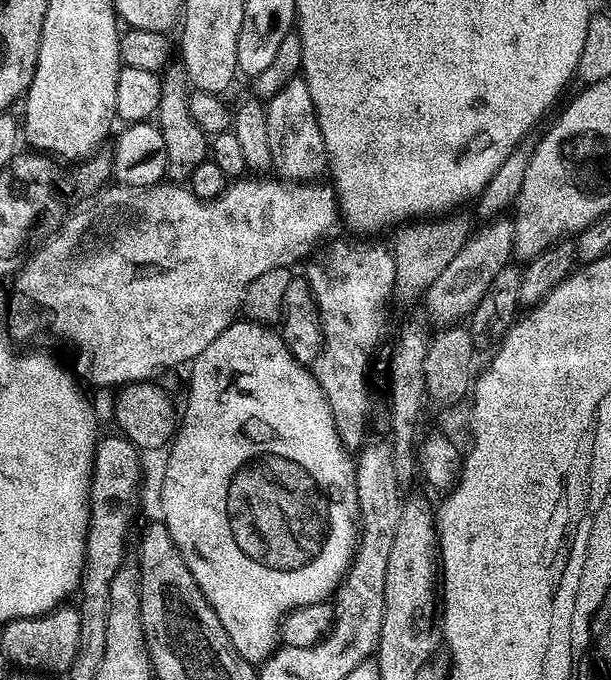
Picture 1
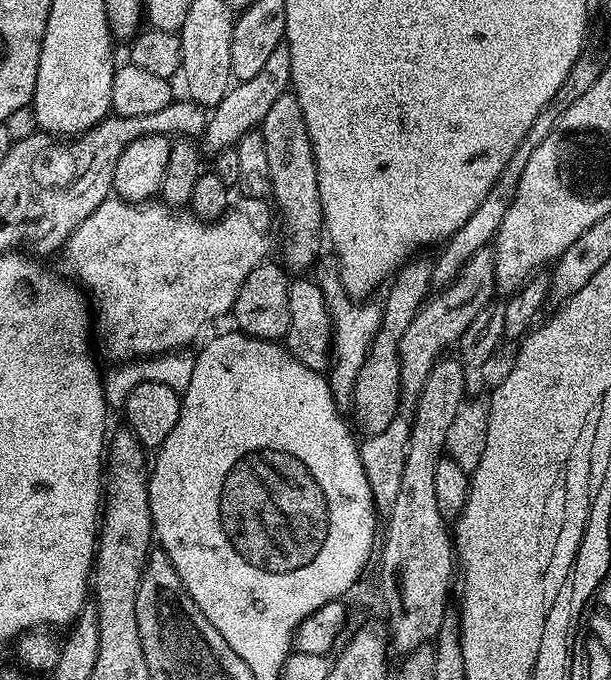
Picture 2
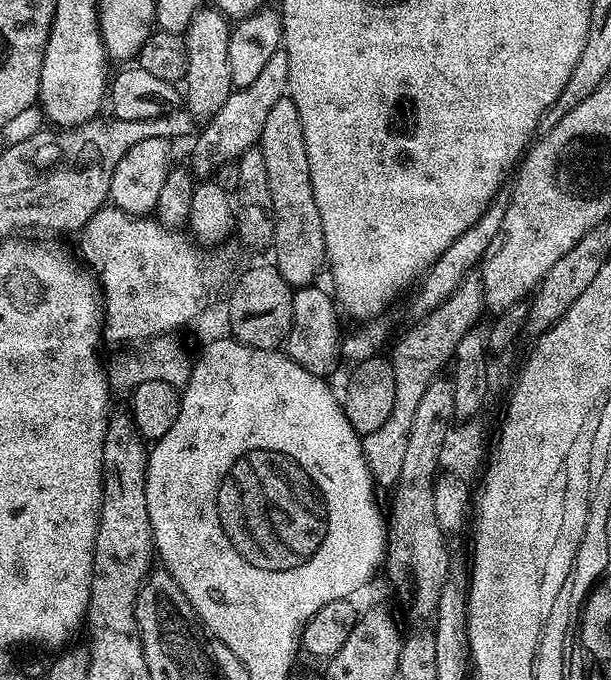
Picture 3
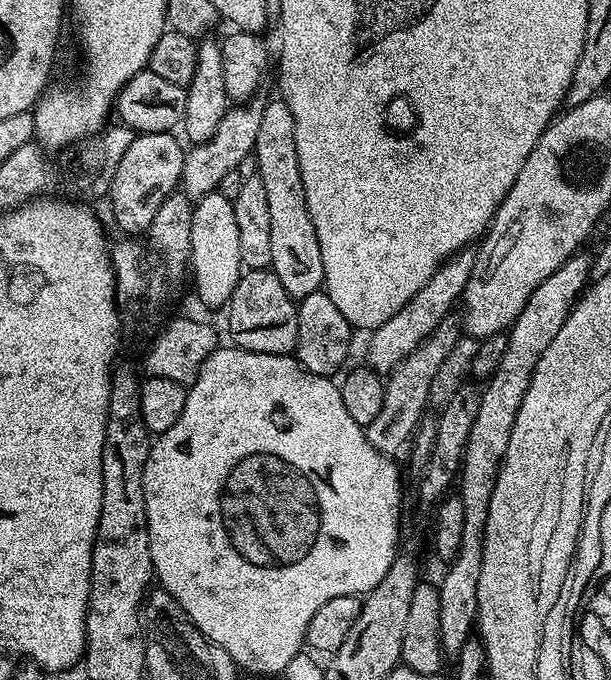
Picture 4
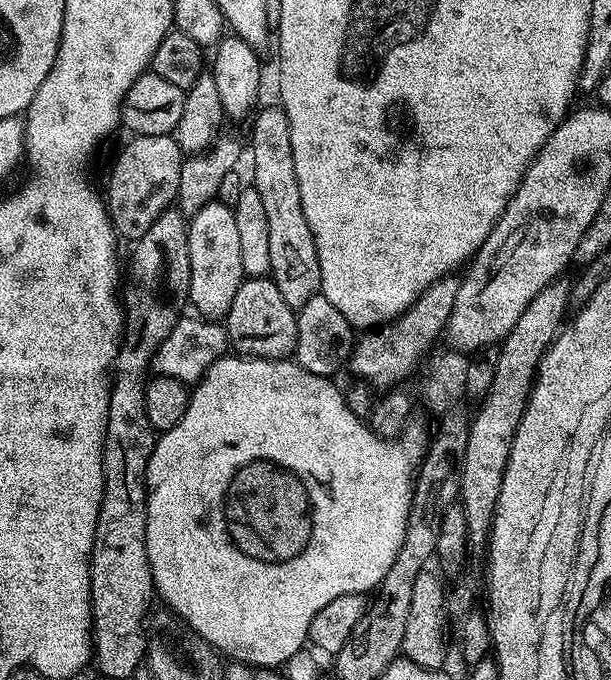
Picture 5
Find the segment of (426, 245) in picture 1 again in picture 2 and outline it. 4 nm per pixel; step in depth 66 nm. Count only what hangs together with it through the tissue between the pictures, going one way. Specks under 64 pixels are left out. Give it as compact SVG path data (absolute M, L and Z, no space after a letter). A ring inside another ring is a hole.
M421 258L409 261L393 277L391 288L386 300L382 302L379 330L372 340L367 358L365 358L362 369L358 370L352 391L351 411L354 410L353 425L363 433L363 437L374 434L382 434L386 427L399 412L400 404L400 342L406 329L413 322L420 308L423 307L428 288L431 289L432 267L429 261L424 262Z

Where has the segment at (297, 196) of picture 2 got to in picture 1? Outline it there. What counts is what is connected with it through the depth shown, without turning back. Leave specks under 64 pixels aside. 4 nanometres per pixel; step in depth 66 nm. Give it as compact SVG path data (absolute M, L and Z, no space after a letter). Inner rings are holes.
M297 78L286 82L286 86L282 86L282 90L278 90L278 94L274 94L272 99L267 101L266 134L270 134L272 172L281 181L295 182L303 186L319 181L320 175L325 175L328 155L304 79Z

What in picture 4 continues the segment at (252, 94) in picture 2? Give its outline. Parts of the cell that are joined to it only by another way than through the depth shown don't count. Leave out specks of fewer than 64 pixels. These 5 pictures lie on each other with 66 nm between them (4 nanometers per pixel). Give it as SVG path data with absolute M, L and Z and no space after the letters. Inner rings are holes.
M240 102L229 107L228 112L218 122L218 130L206 142L192 144L184 153L182 174L180 175L181 191L188 199L195 202L206 194L217 191L222 182L222 174L237 171L244 159L253 155L258 138L258 125L262 122L261 105L256 102Z

